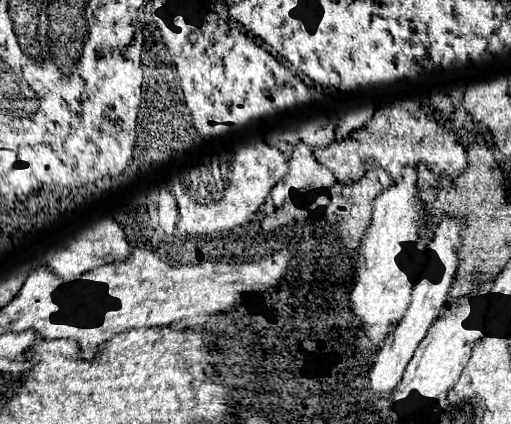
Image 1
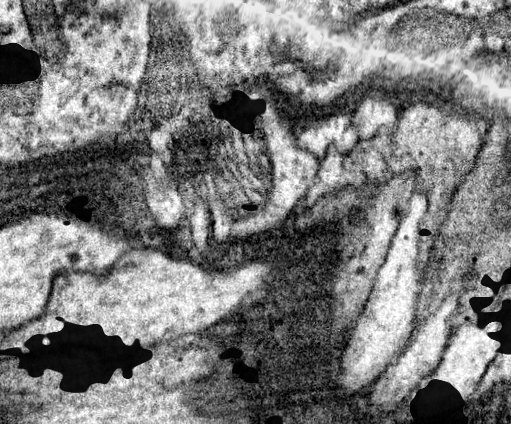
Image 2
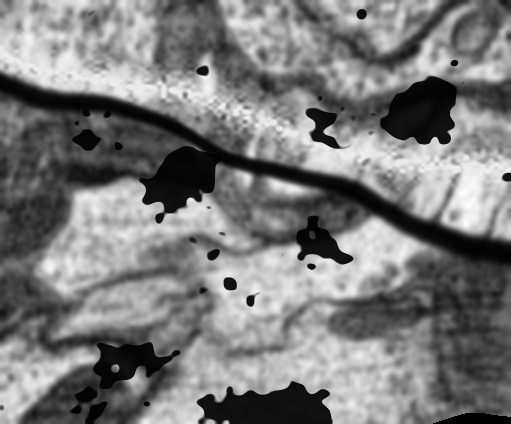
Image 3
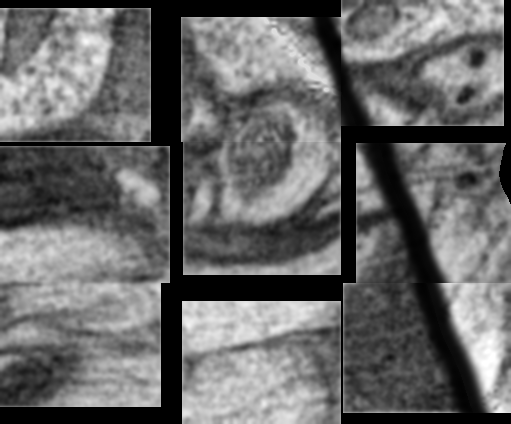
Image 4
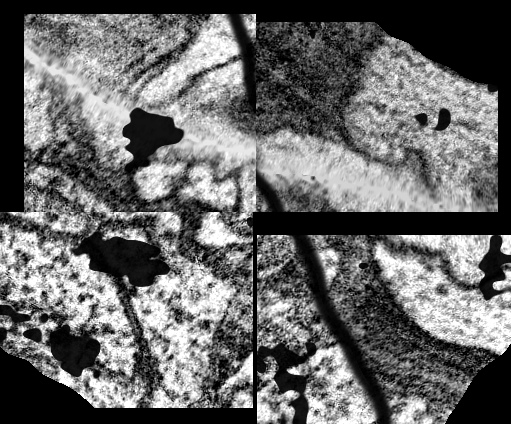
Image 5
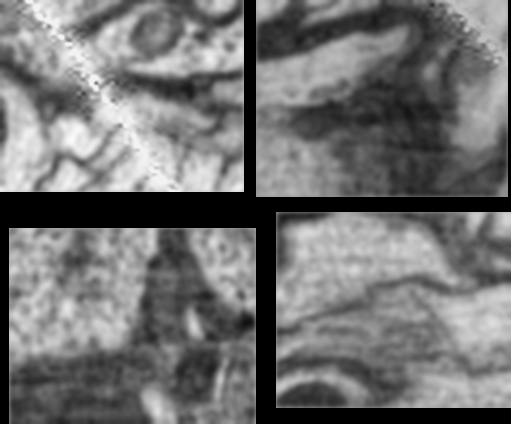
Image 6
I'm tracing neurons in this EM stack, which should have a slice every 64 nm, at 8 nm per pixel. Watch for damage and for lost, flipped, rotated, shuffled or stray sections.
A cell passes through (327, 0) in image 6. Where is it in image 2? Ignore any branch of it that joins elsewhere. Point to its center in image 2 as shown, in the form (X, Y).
(333, 178)

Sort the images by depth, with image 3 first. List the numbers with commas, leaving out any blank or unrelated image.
3, 6, 4, 1, 5, 2

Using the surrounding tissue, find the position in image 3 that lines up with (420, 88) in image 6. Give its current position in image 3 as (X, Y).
(471, 275)

